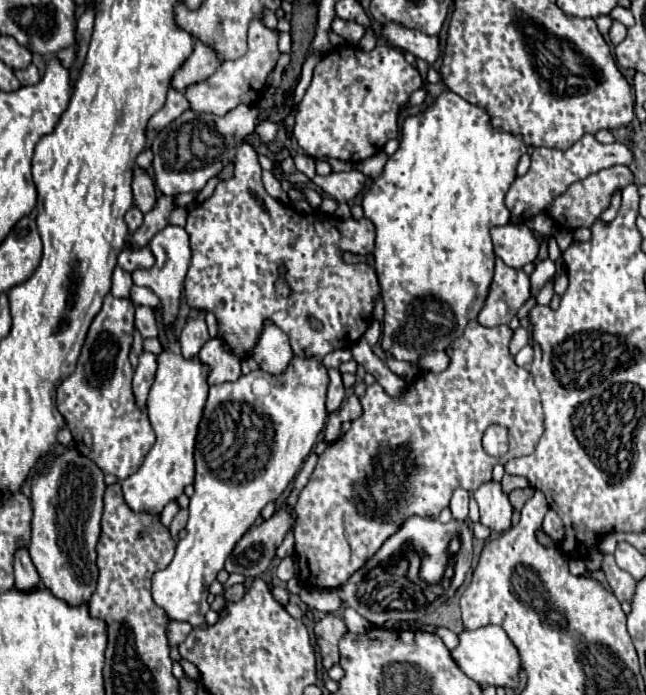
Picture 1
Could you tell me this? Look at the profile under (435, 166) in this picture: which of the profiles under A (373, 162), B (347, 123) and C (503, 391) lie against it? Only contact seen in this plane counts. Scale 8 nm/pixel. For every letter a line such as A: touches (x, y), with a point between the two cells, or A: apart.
A: touches (382, 169)
B: touches (398, 127)
C: touches (461, 332)

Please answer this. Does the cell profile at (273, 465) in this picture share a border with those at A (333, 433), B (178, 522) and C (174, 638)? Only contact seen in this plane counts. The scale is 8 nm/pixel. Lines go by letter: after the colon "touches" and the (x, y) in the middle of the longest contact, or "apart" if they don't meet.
A: touches (325, 426)
B: touches (187, 518)
C: touches (183, 621)

